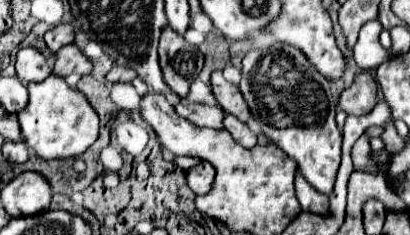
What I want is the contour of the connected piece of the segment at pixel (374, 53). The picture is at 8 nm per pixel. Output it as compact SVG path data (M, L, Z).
M371 20L361 28L359 40L353 48L355 62L361 70L375 70L381 62L391 60L391 52L383 50L383 46L379 44L381 30L383 30L383 26L379 20Z

